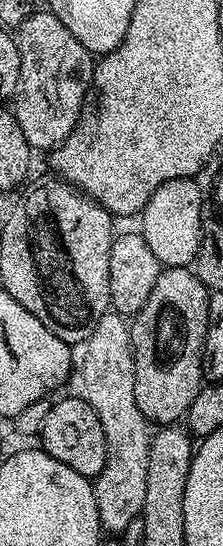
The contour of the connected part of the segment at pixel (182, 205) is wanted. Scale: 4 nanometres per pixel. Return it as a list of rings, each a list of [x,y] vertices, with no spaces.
[[[195,179],[186,180],[168,180],[162,186],[158,186],[158,190],[154,190],[154,194],[146,202],[142,219],[144,219],[144,228],[142,227],[142,235],[144,241],[150,246],[150,250],[154,250],[154,258],[158,258],[158,262],[164,268],[187,268],[195,261],[198,254],[198,246],[200,245],[200,230],[202,227],[202,215],[200,211],[204,208],[204,196],[200,193],[200,188],[196,185]]]

